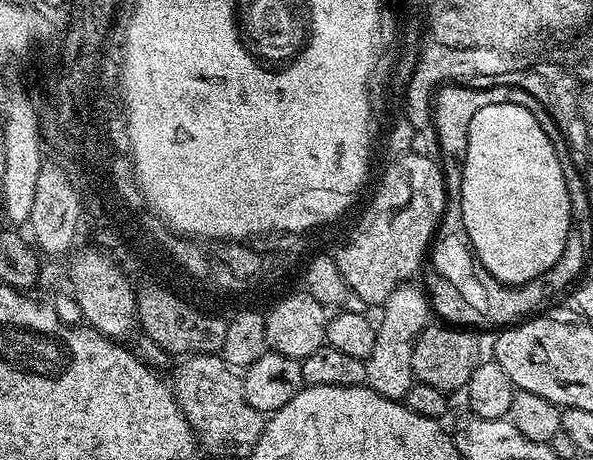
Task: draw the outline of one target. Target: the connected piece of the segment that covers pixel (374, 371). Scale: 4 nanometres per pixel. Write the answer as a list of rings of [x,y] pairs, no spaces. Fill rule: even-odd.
[[[404,284],[396,288],[381,307],[381,313],[387,319],[381,321],[375,327],[375,339],[373,340],[373,352],[365,359],[365,385],[373,392],[377,392],[386,398],[396,400],[406,399],[409,388],[415,382],[413,372],[413,348],[415,337],[419,334],[420,327],[415,326],[411,318],[423,318],[429,314],[429,299],[422,289],[415,284]]]

